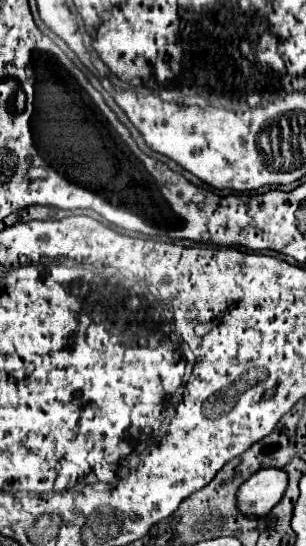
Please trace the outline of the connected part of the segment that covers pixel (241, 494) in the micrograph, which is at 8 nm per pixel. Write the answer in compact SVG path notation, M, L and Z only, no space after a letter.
M260 469L244 481L236 493L236 507L244 517L266 517L282 499L288 475L282 469Z

